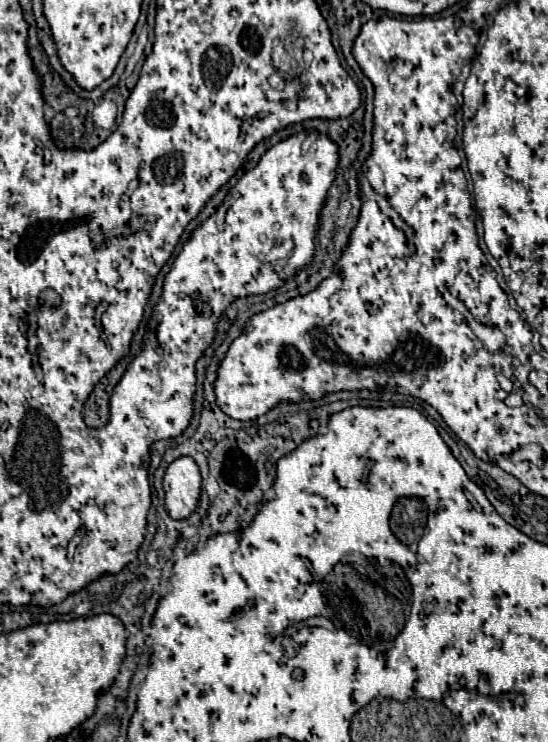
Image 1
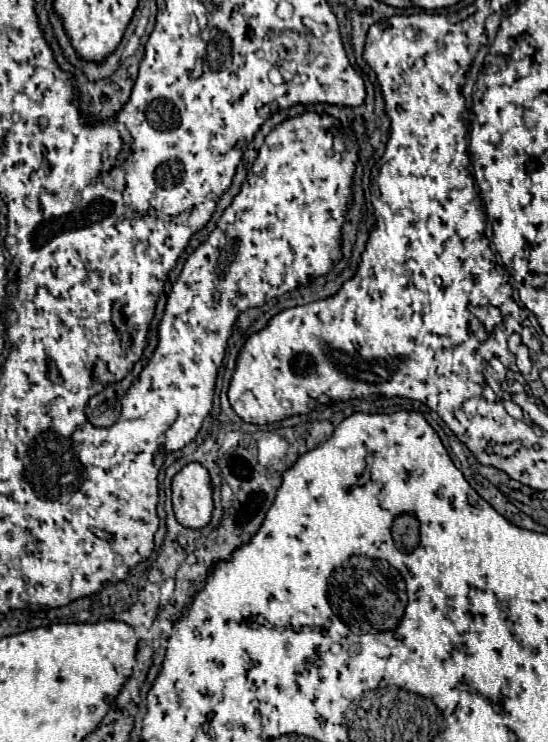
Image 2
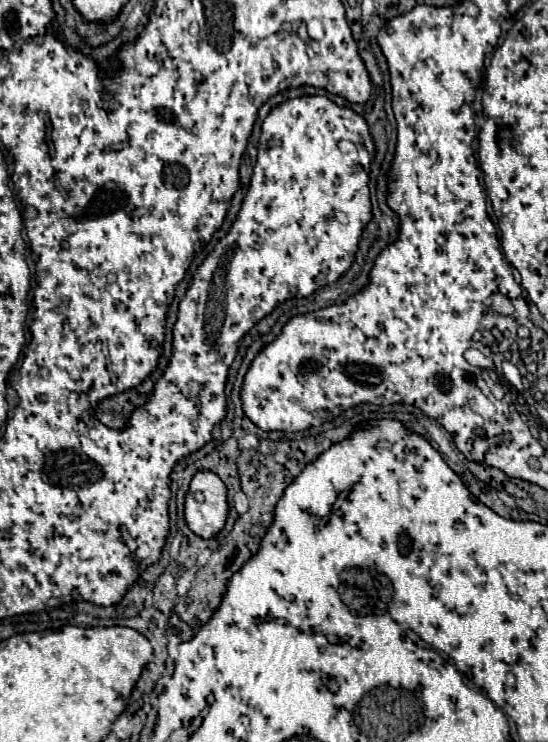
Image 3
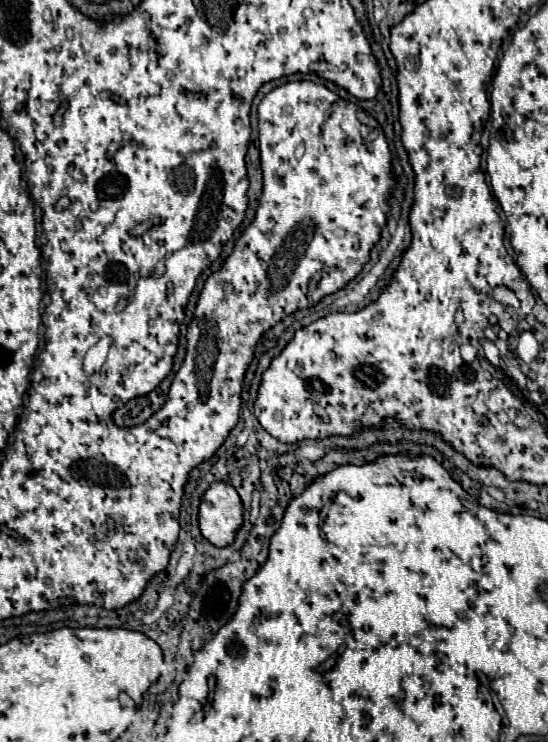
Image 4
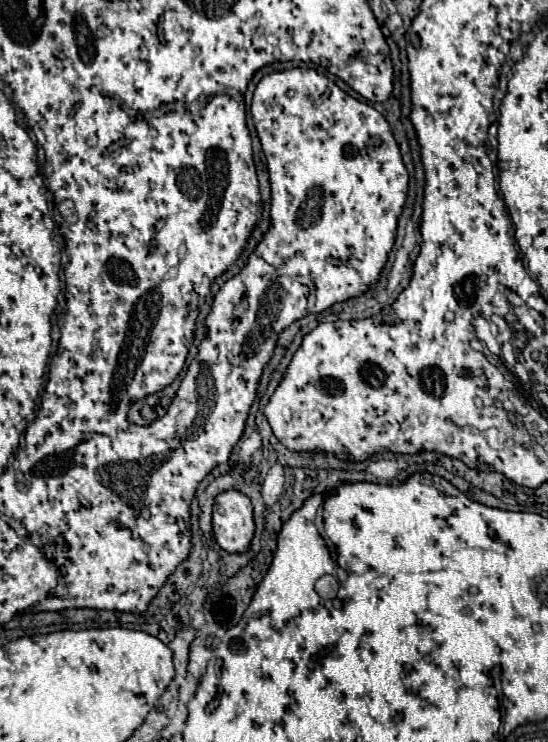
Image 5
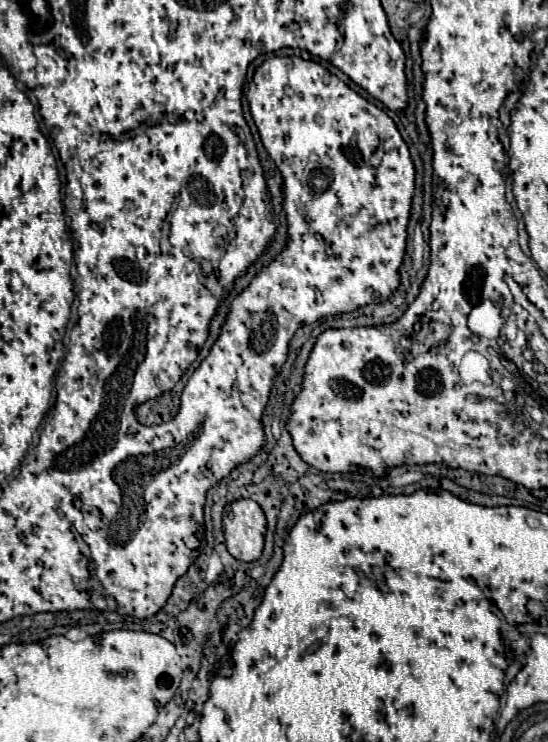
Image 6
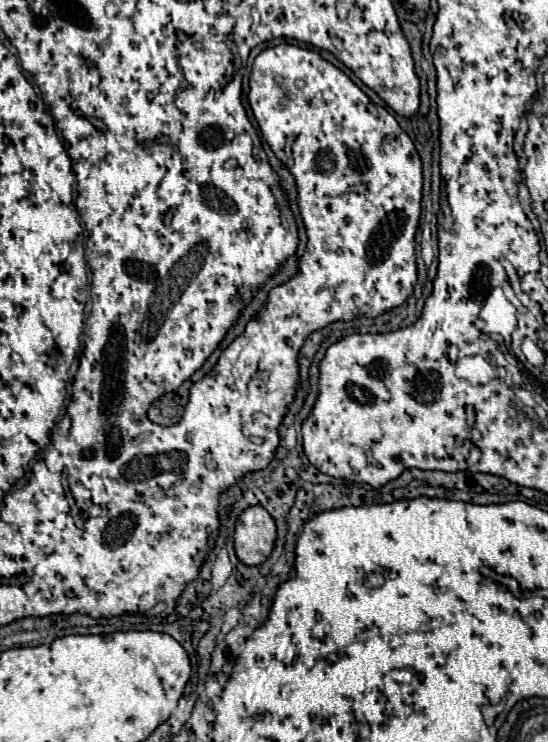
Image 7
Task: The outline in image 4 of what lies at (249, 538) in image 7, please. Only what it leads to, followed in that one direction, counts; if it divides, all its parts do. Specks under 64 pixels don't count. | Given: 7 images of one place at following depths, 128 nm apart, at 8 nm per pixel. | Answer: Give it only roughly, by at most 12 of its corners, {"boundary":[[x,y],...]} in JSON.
{"boundary":[[214,482],[200,504],[200,530],[230,546],[244,522],[234,486]]}

